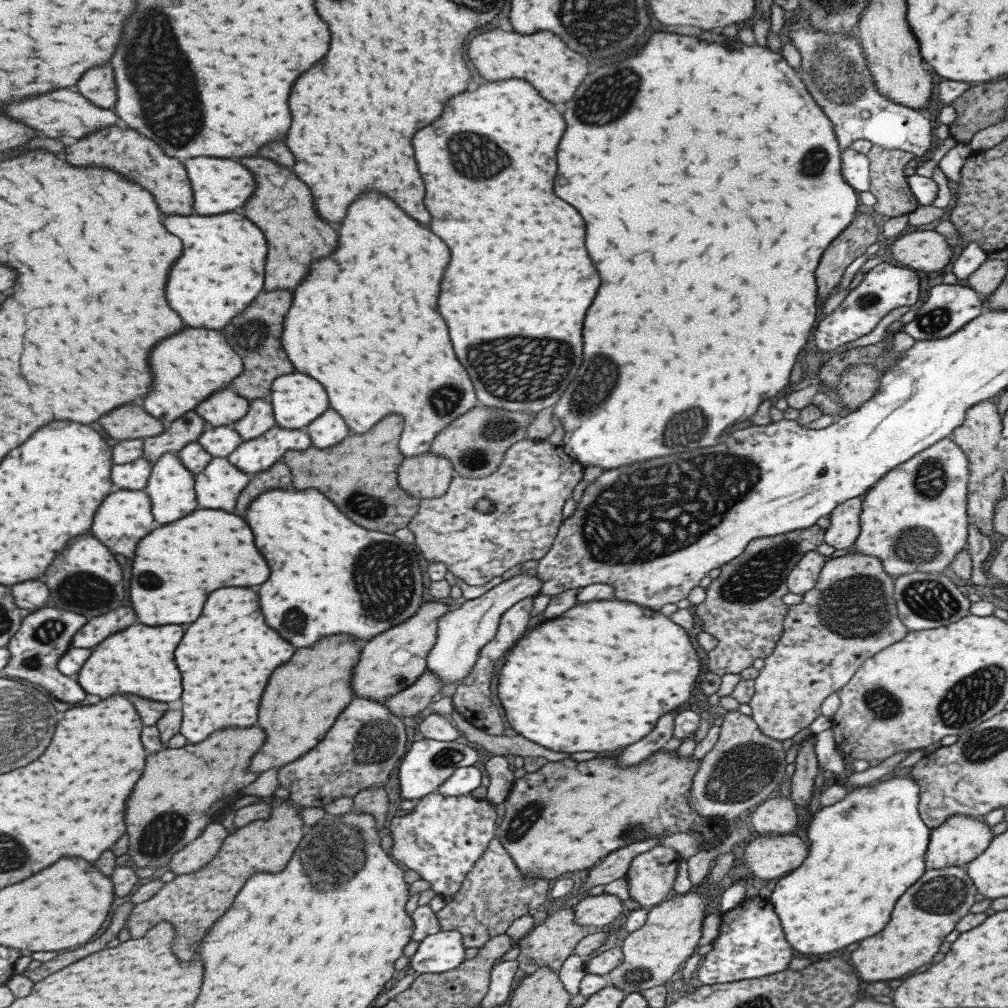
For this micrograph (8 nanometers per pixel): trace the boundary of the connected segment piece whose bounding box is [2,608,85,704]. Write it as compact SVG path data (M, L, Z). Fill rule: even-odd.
M39 608L35 612L29 612L19 625L19 630L7 641L5 649L9 651L9 662L3 668L5 676L23 678L23 682L35 682L43 686L49 694L53 694L61 702L75 704L85 698L85 692L77 686L75 680L63 676L55 668L55 660L69 648L71 636L85 624L83 616L77 616L73 612L63 612L55 608Z

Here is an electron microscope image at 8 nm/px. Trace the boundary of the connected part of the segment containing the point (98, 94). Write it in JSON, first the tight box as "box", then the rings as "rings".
{"box":[75,66,115,109],"rings":[[[97,66],[83,72],[83,76],[75,84],[77,92],[87,98],[91,104],[108,109],[115,104],[115,84],[109,66]]]}

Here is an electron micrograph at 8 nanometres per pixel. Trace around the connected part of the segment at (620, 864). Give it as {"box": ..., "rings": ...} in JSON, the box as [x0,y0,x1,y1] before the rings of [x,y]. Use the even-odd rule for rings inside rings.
{"box":[581,836,663,890],"rings":[[[663,836],[638,840],[610,852],[599,861],[601,864],[591,867],[587,879],[581,885],[581,890],[591,890],[594,886],[603,886],[616,878],[625,876],[629,863],[634,859],[634,856],[647,852],[657,845],[661,838]]]}

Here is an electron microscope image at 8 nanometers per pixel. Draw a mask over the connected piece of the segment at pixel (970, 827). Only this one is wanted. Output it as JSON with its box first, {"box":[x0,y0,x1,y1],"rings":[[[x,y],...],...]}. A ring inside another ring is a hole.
{"box":[924,815,993,869],"rings":[[[967,815],[948,816],[941,824],[930,830],[928,843],[924,854],[924,867],[938,869],[943,867],[965,867],[965,865],[979,856],[993,837],[990,826],[981,818]]]}

